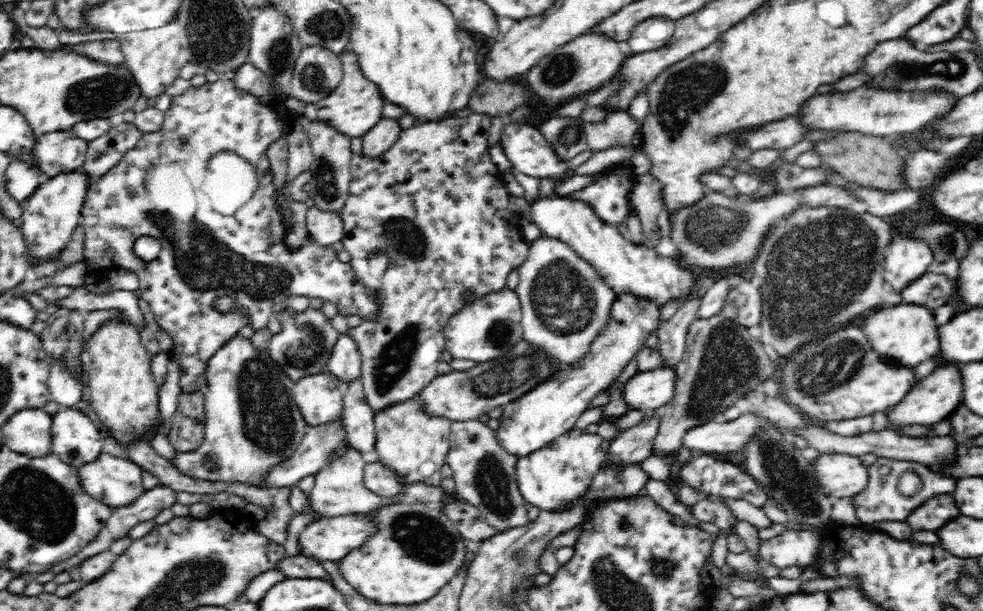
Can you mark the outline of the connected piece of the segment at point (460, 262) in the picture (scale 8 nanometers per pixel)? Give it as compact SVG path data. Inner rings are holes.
M486 114L466 115L465 117L448 118L440 123L417 124L412 128L402 129L398 138L390 148L380 156L370 160L365 156L353 154L351 160L351 178L349 185L349 196L340 210L339 217L343 222L342 246L350 256L349 265L354 269L355 276L367 288L368 295L375 299L375 314L361 317L360 326L348 329L348 335L354 337L358 350L360 351L362 386L367 403L375 413L380 413L390 406L402 404L422 390L436 375L436 367L440 362L440 354L446 349L443 330L449 322L449 318L456 314L464 305L466 300L464 294L470 290L475 296L496 292L506 288L506 278L512 270L516 270L528 256L530 245L522 237L518 220L514 214L517 209L508 210L508 192L506 184L500 176L500 167L490 158L490 135L491 118Z

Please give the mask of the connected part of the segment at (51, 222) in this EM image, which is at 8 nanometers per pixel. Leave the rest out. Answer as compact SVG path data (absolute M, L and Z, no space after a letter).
M79 171L59 174L57 177L43 179L36 191L22 203L19 216L20 228L26 245L26 256L30 266L46 262L57 262L78 226L82 203L91 183Z

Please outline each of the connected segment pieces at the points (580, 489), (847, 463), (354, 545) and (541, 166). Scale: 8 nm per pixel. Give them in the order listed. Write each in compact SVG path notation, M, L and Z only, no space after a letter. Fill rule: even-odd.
M572 428L538 450L521 456L516 466L516 482L526 503L544 510L561 509L583 495L593 475L601 470L610 443L597 433Z
M824 453L813 460L818 481L835 500L852 498L862 492L870 480L869 465L848 453Z
M362 511L333 517L322 516L318 521L306 526L306 529L300 534L298 549L301 555L309 556L311 559L339 562L350 552L364 546L369 539L378 535L380 530L381 521L371 512Z
M510 122L510 125L502 130L500 142L504 145L504 151L508 155L508 159L512 162L513 171L518 171L532 176L533 178L552 178L552 181L557 182L557 179L568 179L572 177L572 168L568 164L568 159L558 155L558 151L554 149L554 145L542 135L538 128L533 127L525 122Z

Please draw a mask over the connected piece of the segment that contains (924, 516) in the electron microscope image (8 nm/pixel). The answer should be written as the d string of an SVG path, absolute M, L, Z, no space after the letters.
M942 494L914 510L906 518L906 522L916 531L930 531L936 534L960 515L953 495Z

